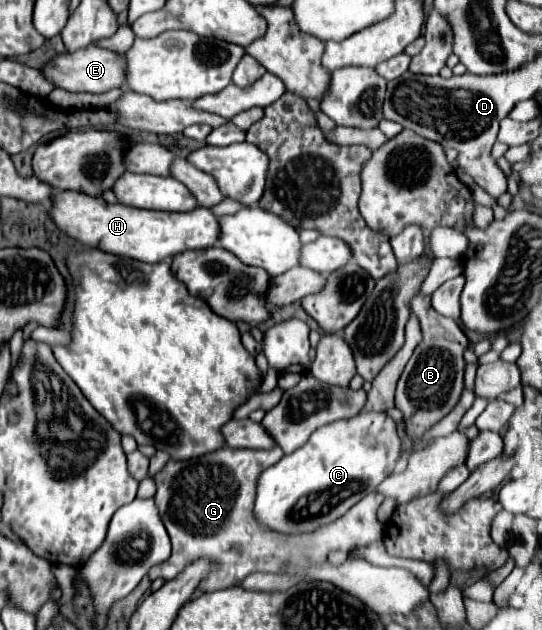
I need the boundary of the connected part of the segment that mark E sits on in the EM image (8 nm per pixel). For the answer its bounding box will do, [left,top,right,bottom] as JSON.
[42,47,124,93]

